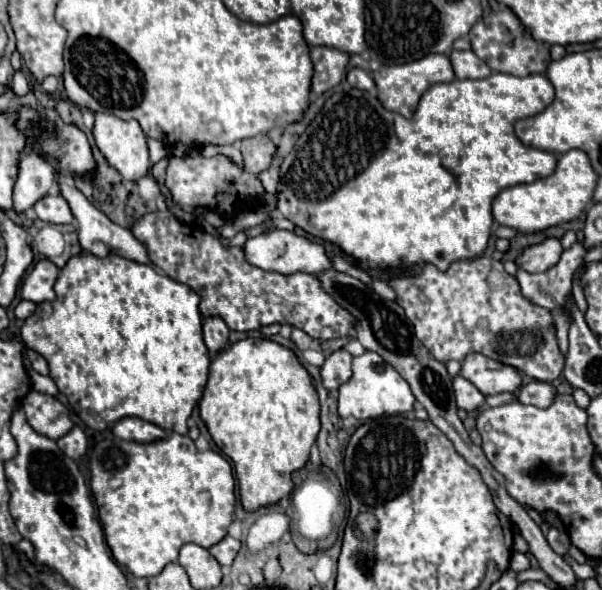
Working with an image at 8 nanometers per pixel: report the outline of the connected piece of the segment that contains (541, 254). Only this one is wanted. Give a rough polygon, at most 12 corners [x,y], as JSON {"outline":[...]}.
{"outline":[[559,239],[527,247],[517,265],[529,273],[547,271],[559,261]]}

